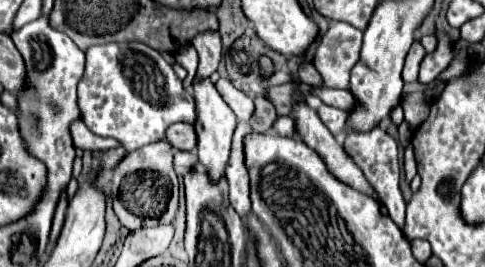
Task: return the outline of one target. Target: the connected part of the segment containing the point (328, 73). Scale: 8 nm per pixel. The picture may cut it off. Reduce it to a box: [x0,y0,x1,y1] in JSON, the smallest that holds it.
[315,22,363,88]

